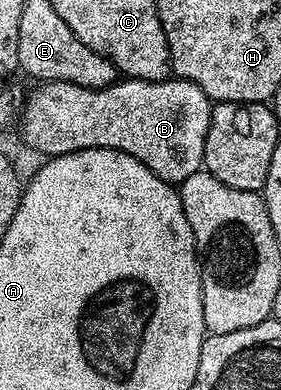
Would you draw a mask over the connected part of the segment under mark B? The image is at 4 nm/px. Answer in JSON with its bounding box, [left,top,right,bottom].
[20,76,213,184]

